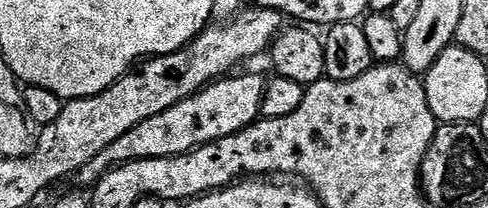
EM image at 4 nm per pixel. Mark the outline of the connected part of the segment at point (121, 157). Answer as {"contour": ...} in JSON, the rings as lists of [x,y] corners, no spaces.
{"contour":[[[256,74],[232,77],[221,77],[197,94],[191,94],[186,100],[174,104],[174,108],[166,108],[166,112],[158,112],[158,116],[150,116],[150,120],[142,120],[142,124],[130,128],[130,132],[118,136],[118,140],[114,140],[110,148],[102,148],[102,152],[98,152],[98,156],[94,156],[90,164],[80,169],[79,181],[94,184],[107,170],[134,160],[154,160],[189,154],[191,150],[222,140],[226,136],[234,136],[234,132],[242,132],[251,126],[260,118],[265,79],[260,79]]]}

